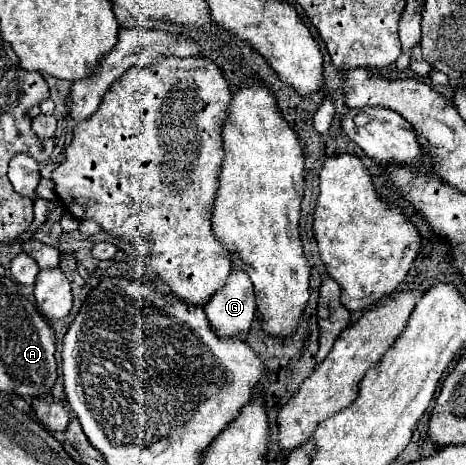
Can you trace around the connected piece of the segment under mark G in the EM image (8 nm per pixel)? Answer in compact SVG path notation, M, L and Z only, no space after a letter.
M233 269L229 281L205 305L213 333L221 339L247 335L255 319L255 293L249 277Z

